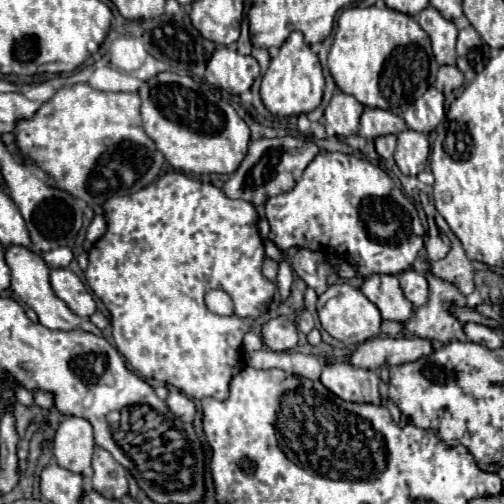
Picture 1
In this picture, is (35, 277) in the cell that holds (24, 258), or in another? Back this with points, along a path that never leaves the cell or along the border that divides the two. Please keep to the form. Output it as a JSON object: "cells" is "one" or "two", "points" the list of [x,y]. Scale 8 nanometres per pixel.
{"cells":"one","points":[[26,270]]}

